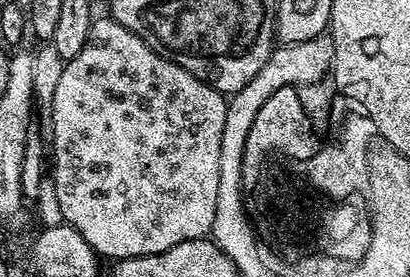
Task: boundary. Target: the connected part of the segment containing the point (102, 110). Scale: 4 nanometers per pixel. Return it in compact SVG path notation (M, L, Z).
M95 17L84 48L80 48L78 55L63 65L60 80L56 84L56 96L52 96L48 107L50 122L54 125L52 184L56 188L56 200L60 200L63 223L76 228L76 232L80 232L80 236L88 240L88 244L98 255L103 259L110 258L109 260L168 252L168 248L176 248L176 244L207 237L211 233L209 230L215 229L216 196L220 192L220 148L224 136L227 105L227 99L220 91L202 82L173 58L166 57L151 47L140 36L124 28L124 24L120 24L115 18Z

